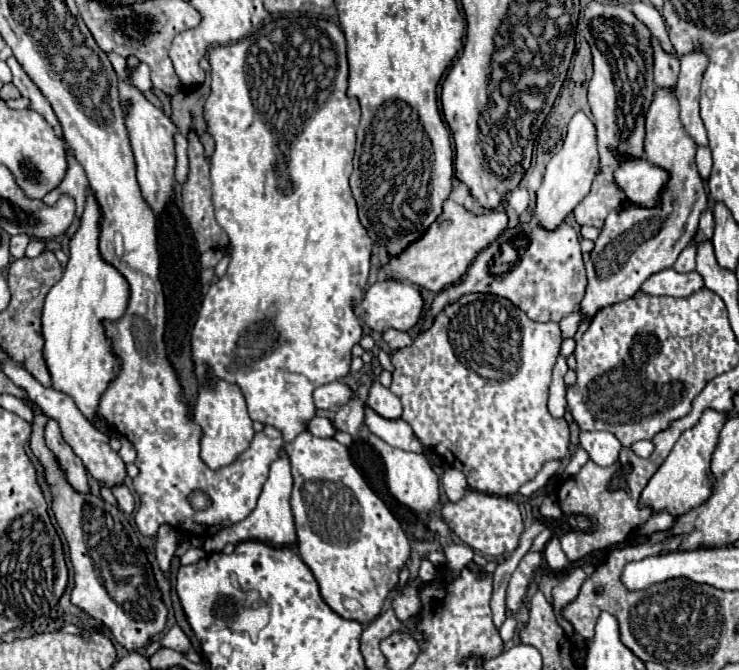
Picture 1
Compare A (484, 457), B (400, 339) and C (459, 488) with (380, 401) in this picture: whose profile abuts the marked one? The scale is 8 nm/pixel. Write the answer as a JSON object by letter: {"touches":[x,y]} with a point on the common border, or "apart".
{"A":{"touches":[399,400]},"B":"apart","C":"apart"}

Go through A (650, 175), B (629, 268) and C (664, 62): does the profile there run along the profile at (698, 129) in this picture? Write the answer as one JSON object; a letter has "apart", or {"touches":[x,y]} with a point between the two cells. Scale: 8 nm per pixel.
{"A":"apart","B":{"touches":[681,121]},"C":{"touches":[678,75]}}

